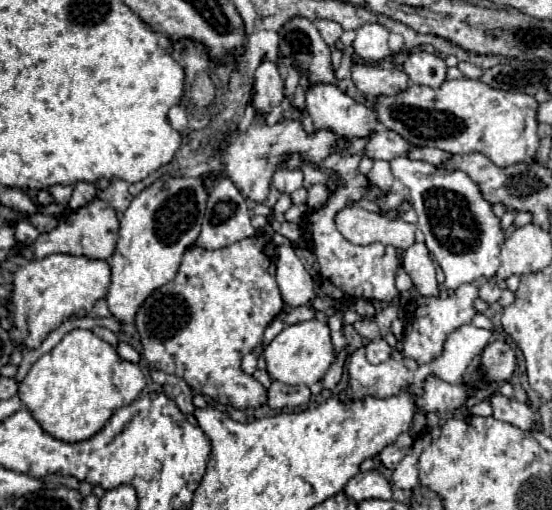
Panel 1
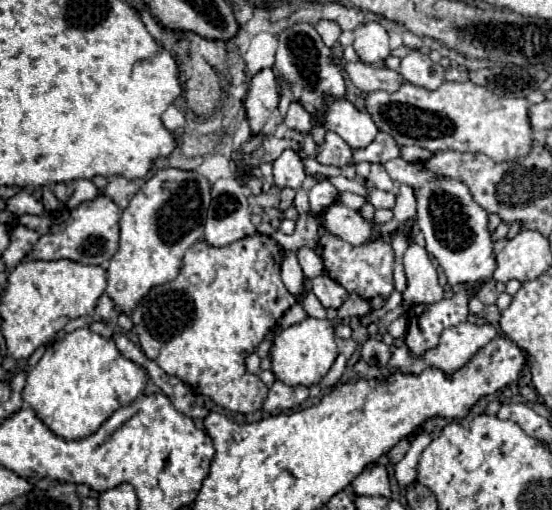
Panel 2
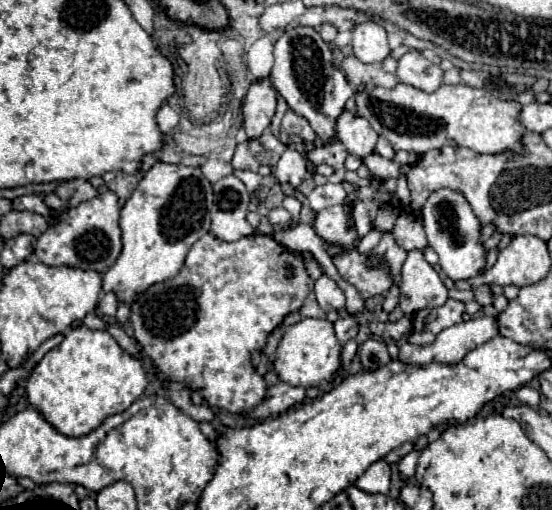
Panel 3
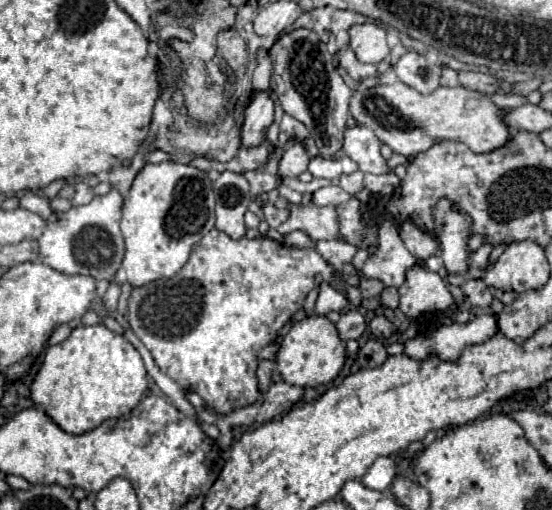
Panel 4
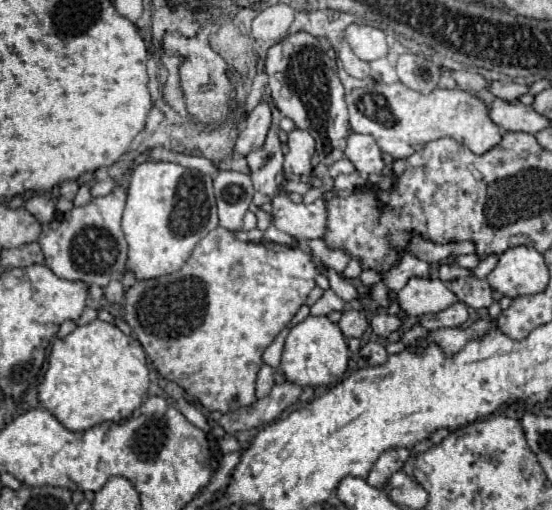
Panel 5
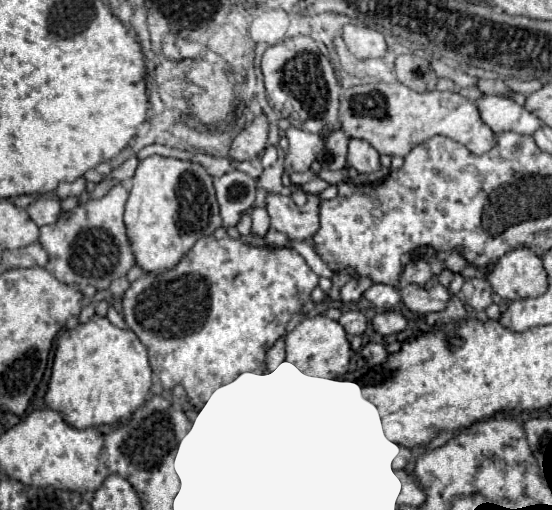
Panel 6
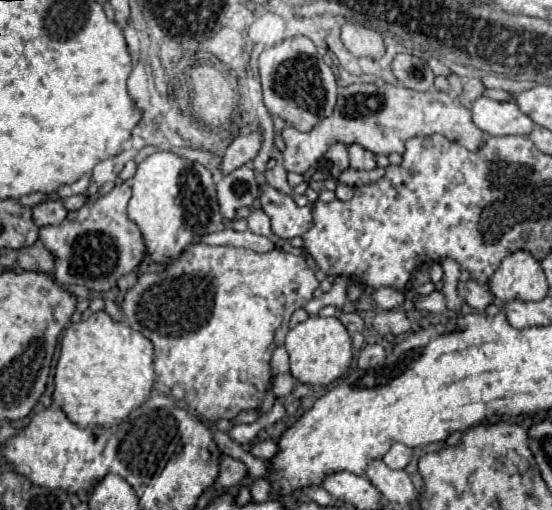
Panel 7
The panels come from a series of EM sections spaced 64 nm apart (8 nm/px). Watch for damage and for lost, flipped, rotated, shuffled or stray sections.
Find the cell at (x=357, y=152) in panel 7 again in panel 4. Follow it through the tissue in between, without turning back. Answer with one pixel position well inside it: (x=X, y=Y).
(x=361, y=144)

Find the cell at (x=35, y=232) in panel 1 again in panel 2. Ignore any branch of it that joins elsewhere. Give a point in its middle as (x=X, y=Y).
(x=22, y=240)

